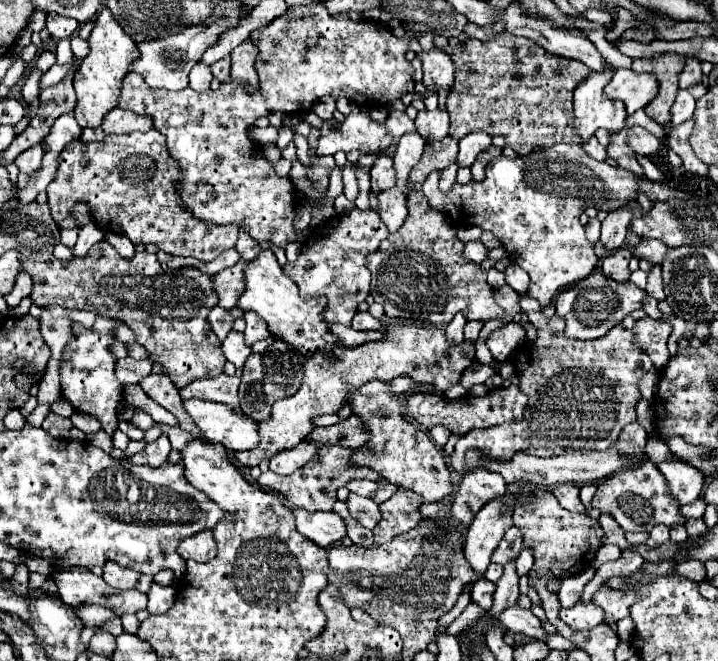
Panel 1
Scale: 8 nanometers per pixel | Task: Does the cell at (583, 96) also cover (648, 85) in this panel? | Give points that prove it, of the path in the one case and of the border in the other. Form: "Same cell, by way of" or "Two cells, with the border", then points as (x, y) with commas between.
Two cells, with the border (613, 70), (613, 77), (604, 87), (604, 93), (608, 99), (622, 101), (626, 108), (627, 116)

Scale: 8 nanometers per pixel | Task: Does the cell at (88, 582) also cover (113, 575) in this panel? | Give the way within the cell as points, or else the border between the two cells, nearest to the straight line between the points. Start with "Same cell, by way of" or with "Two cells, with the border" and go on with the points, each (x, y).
Two cells, with the border (102, 577), (102, 579), (104, 579), (104, 581), (108, 585), (110, 585), (110, 587), (115, 587), (116, 589), (121, 590), (135, 588)

